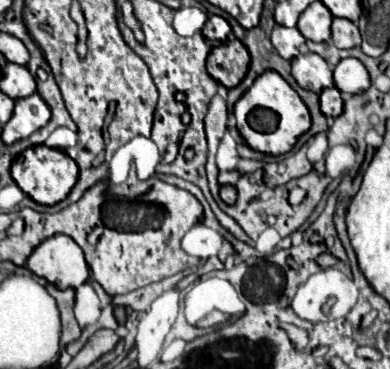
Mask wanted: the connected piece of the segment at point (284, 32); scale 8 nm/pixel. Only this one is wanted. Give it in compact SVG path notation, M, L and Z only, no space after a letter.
M275 26L271 32L271 44L281 58L291 60L301 54L301 46L305 44L305 38L297 28Z

